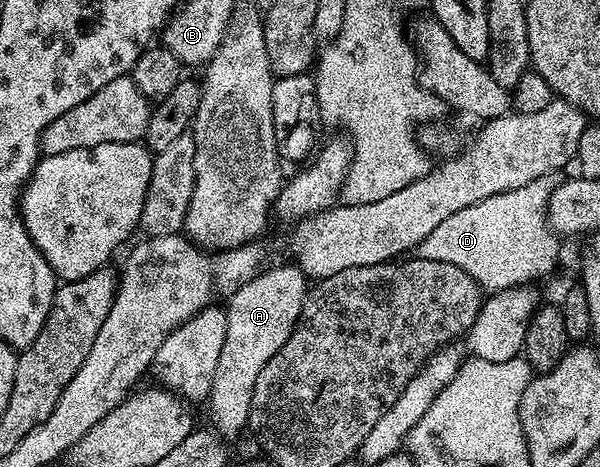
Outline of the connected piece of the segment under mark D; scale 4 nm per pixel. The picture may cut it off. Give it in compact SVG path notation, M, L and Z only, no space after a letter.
M548 176L530 180L530 184L522 184L522 188L490 196L478 204L470 204L470 208L454 212L454 216L446 216L446 220L442 220L442 224L438 224L438 228L434 228L434 232L430 232L430 236L420 242L419 257L462 268L462 272L474 279L484 292L509 290L533 283L534 278L540 278L555 268L556 257L560 254L561 239L548 225L548 201L554 189L552 181Z

